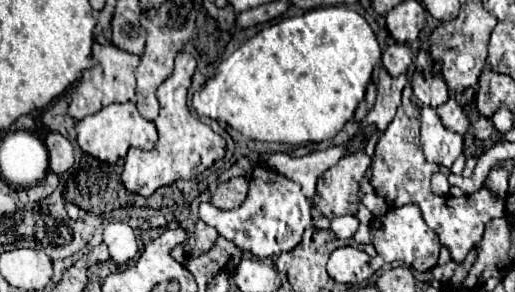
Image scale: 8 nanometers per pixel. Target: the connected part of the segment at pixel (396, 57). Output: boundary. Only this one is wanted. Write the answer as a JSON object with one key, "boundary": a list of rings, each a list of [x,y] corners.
{"boundary":[[[391,44],[383,52],[383,66],[391,76],[405,74],[413,66],[413,60],[415,60],[415,56],[413,56],[411,48],[405,44]]]}

